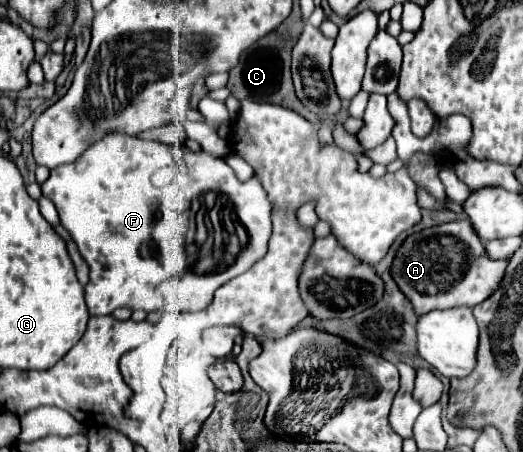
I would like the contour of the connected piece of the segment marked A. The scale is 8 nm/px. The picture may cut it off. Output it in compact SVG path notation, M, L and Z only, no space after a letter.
M450 221L412 233L396 251L390 275L398 289L408 297L414 313L424 315L434 309L474 307L488 299L504 275L506 261L492 261L484 253L484 245L474 237L470 221Z

